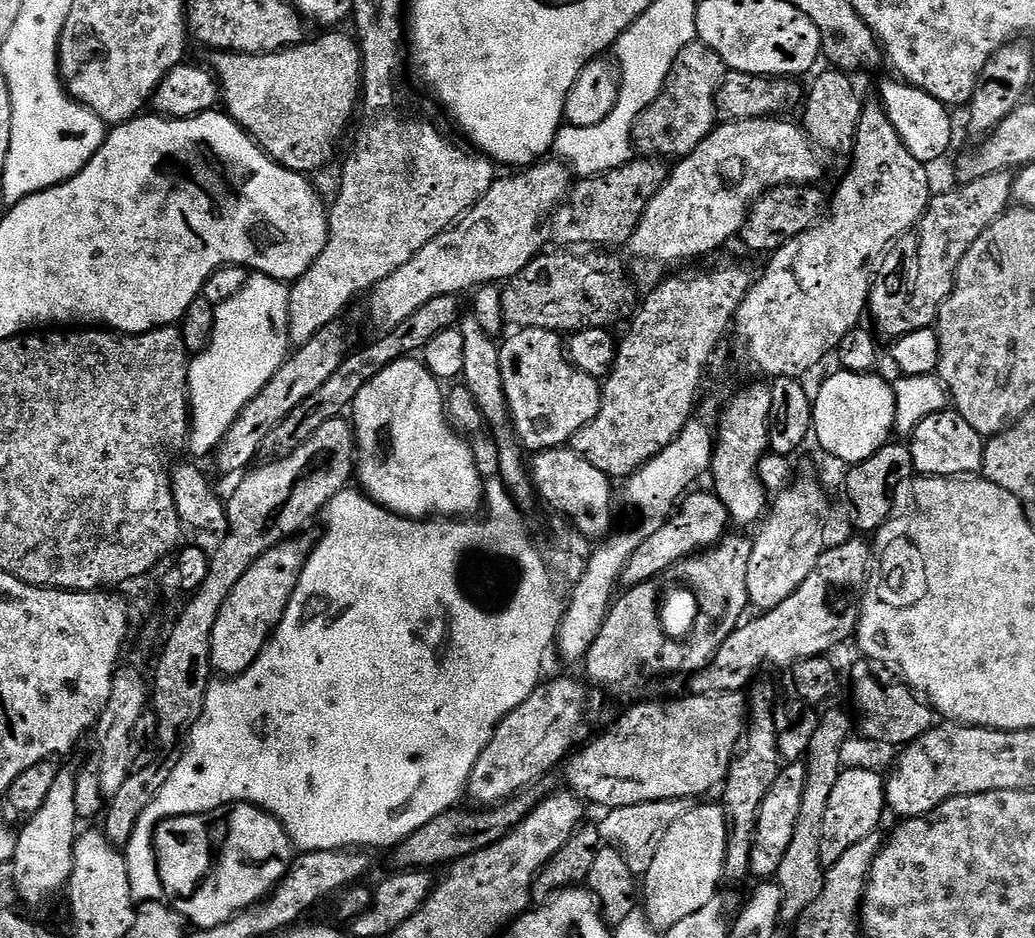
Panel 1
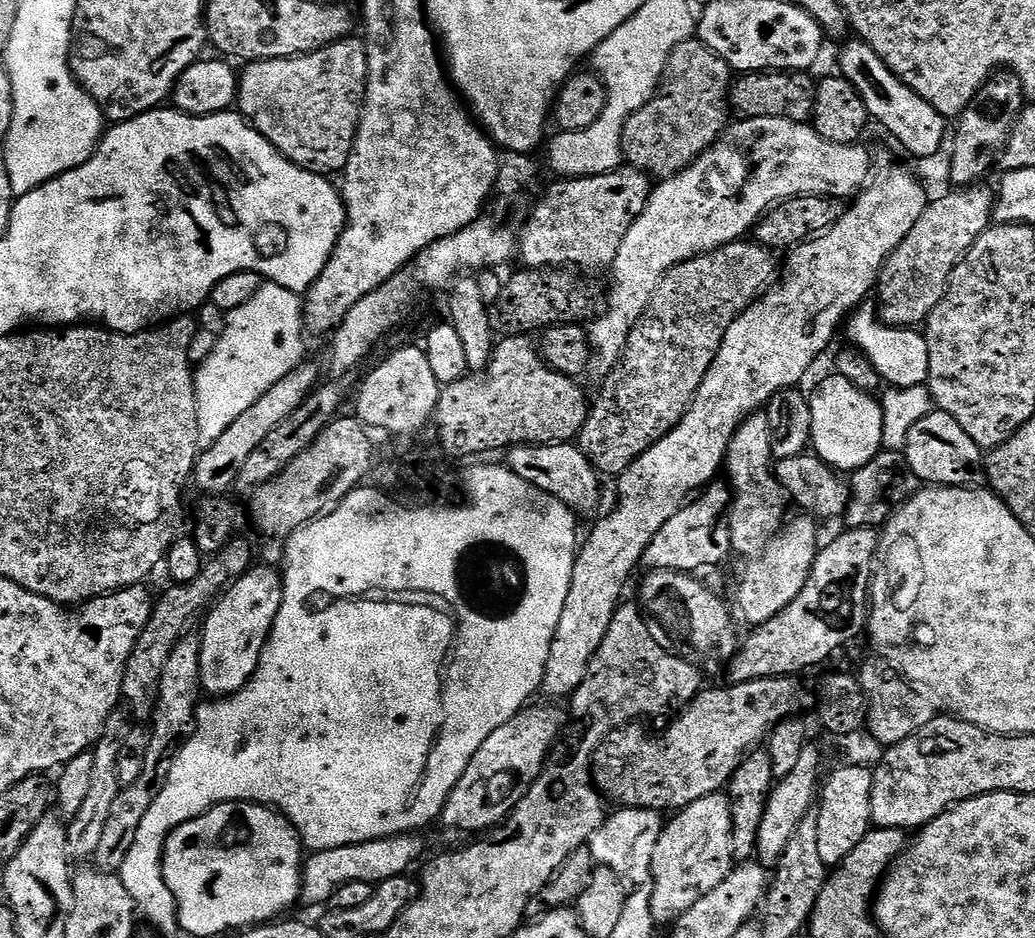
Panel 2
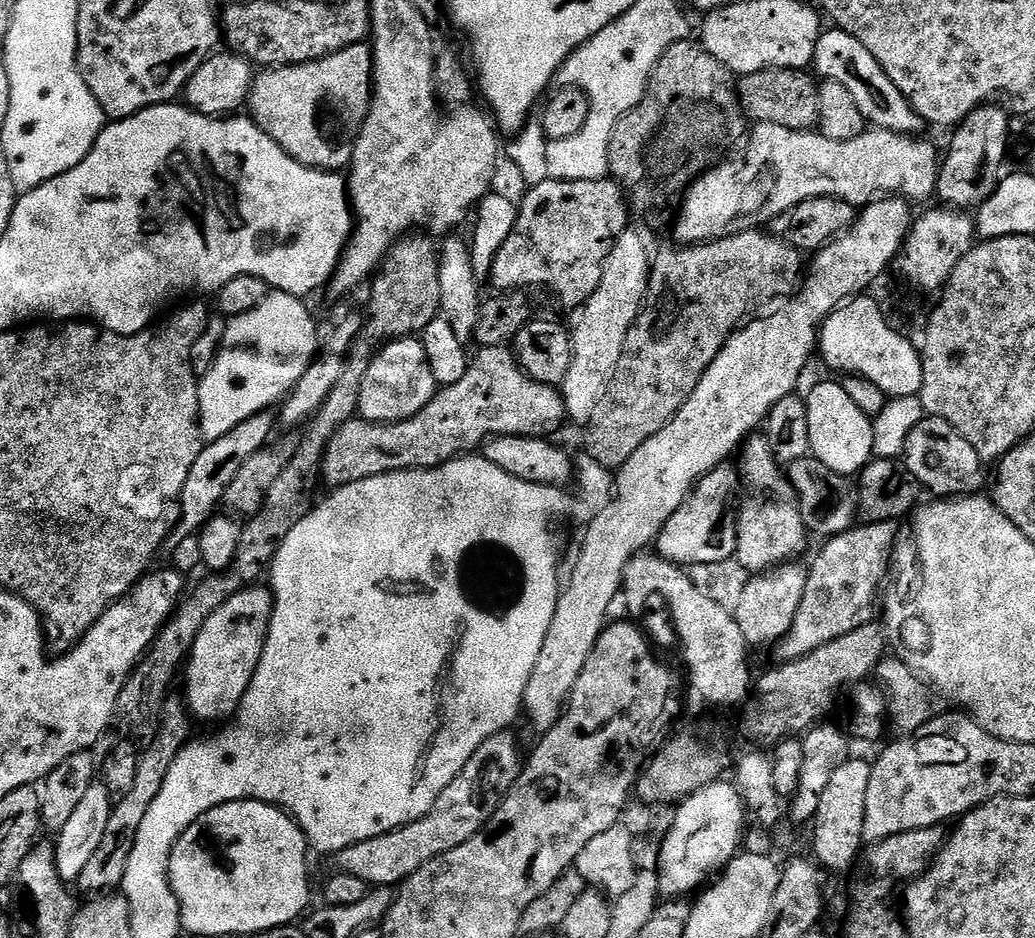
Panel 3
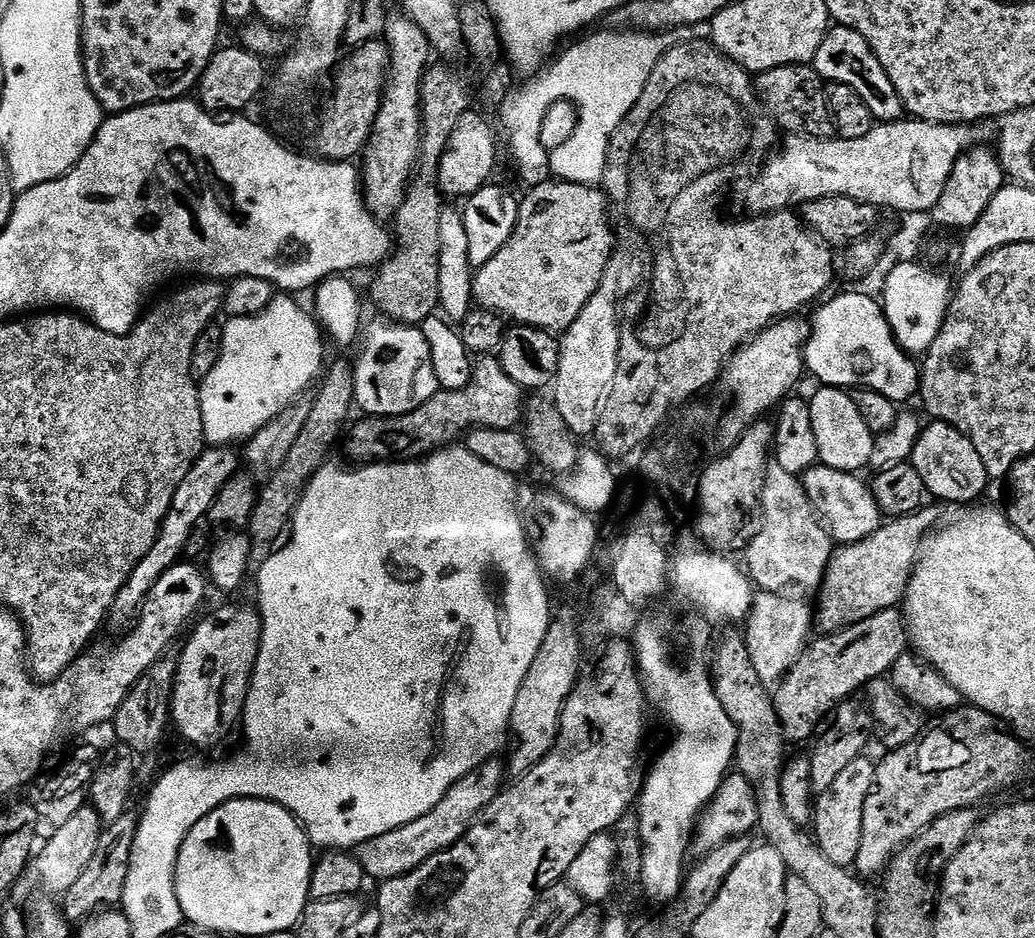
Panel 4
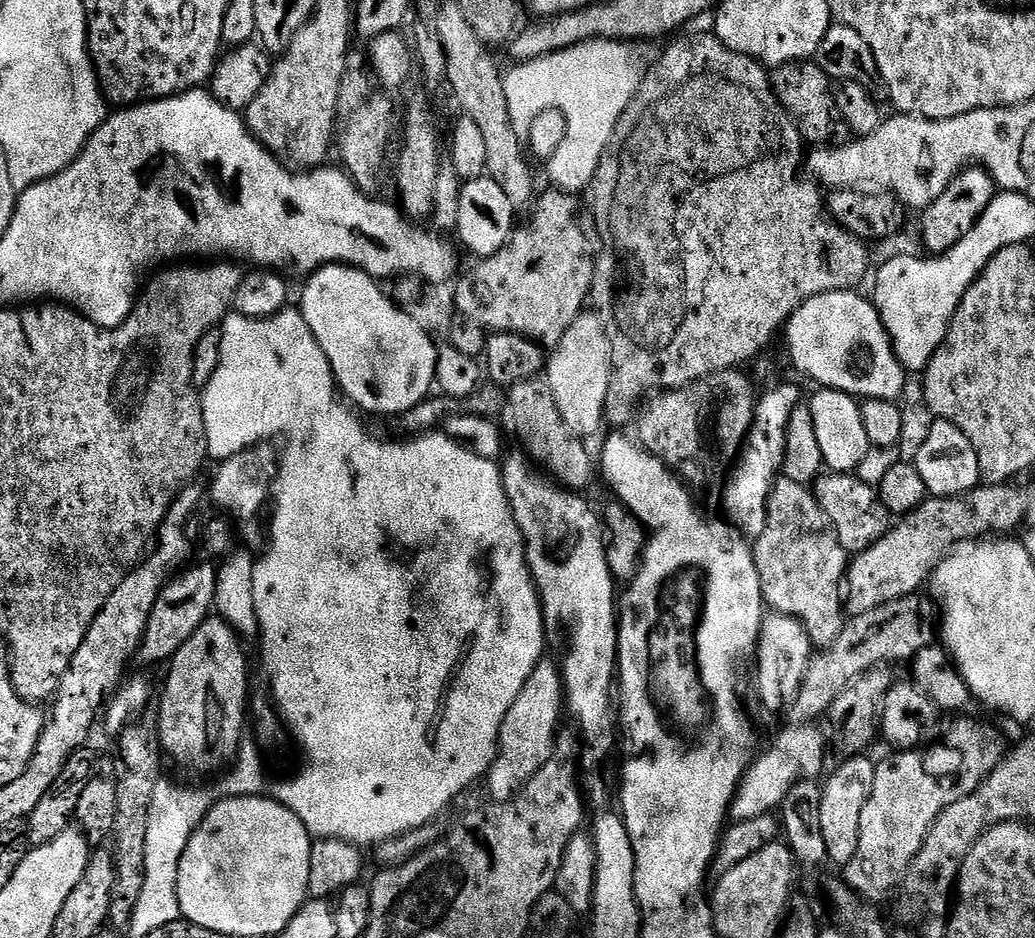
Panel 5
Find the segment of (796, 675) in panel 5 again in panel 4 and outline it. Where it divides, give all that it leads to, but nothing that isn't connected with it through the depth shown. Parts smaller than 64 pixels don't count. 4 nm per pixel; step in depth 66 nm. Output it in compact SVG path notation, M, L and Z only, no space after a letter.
M757 591L752 608L748 611L746 627L748 629L742 632L742 639L749 650L751 661L754 662L755 673L765 687L772 690L796 665L798 658L808 647L813 635L811 632L814 632L814 612L809 605L807 608L802 601L795 600L792 594Z

